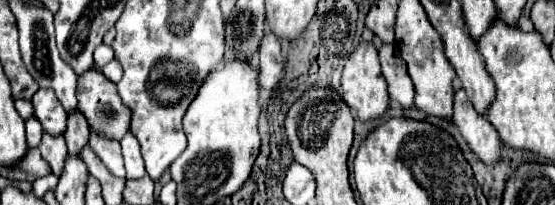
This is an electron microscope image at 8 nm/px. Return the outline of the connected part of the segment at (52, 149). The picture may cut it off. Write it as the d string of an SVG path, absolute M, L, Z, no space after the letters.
M43 133L43 141L39 145L39 151L43 155L43 159L51 165L51 171L61 177L61 171L65 167L65 159L67 159L67 145L65 139L51 139L51 135Z

